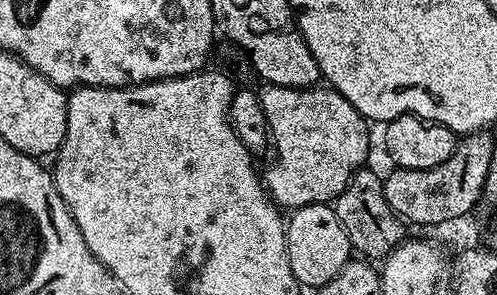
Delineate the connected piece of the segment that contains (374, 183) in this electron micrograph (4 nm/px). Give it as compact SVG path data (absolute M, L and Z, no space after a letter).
M363 167L355 173L348 187L344 187L344 191L332 205L348 235L351 250L366 259L385 258L386 254L391 253L404 240L404 222L396 211L392 211L392 207L388 207L388 199L384 199L382 182L383 178L377 177L370 167Z

